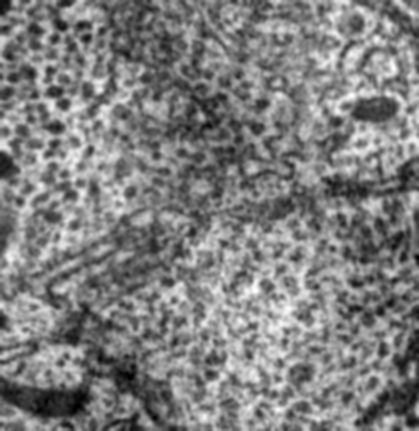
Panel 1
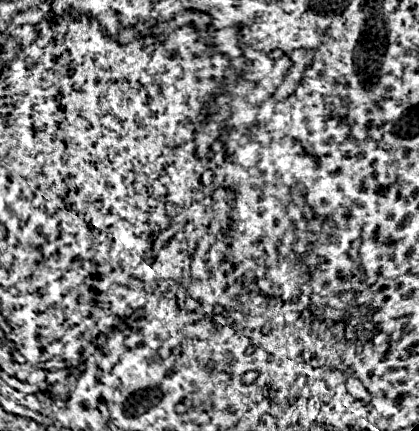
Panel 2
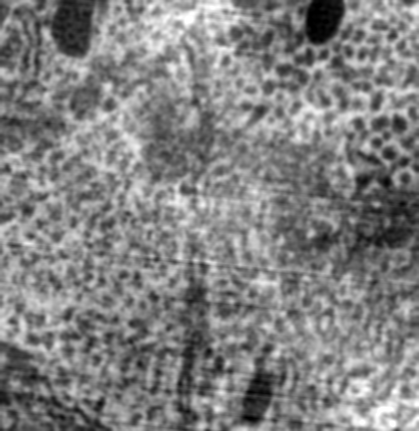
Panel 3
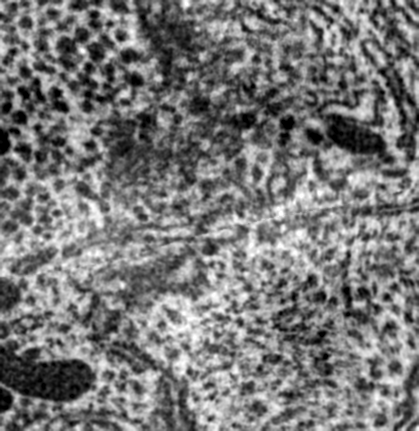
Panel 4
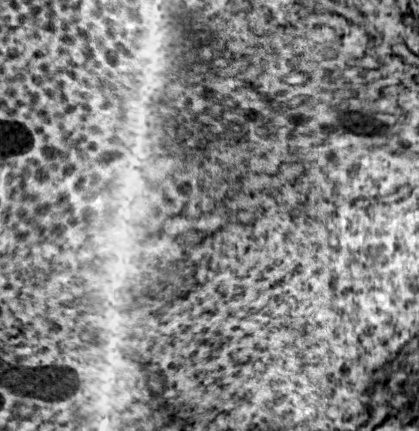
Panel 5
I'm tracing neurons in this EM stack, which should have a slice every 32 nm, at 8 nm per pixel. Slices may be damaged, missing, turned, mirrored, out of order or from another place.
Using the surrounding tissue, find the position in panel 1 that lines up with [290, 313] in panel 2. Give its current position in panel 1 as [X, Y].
[191, 75]

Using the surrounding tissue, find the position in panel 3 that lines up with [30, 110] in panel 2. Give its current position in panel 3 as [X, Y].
[11, 248]

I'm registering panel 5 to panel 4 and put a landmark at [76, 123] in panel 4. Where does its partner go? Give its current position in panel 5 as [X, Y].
[98, 120]

